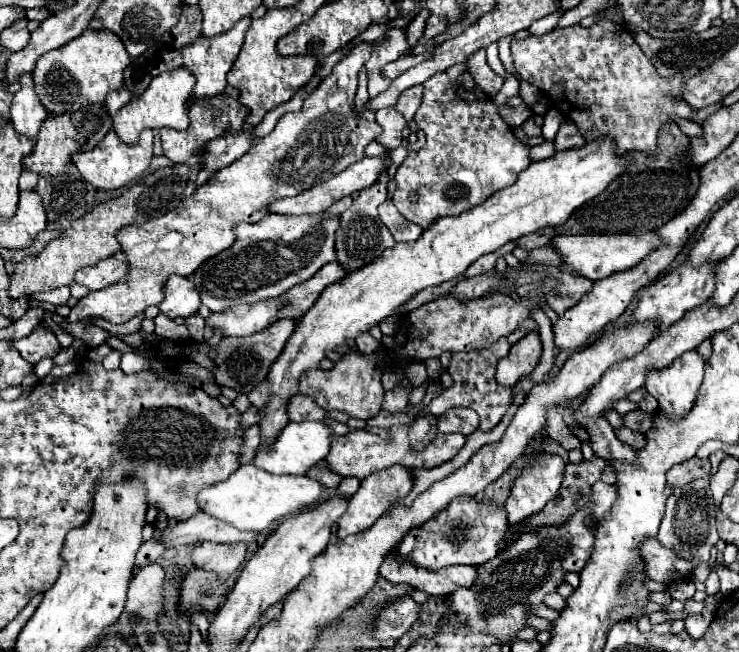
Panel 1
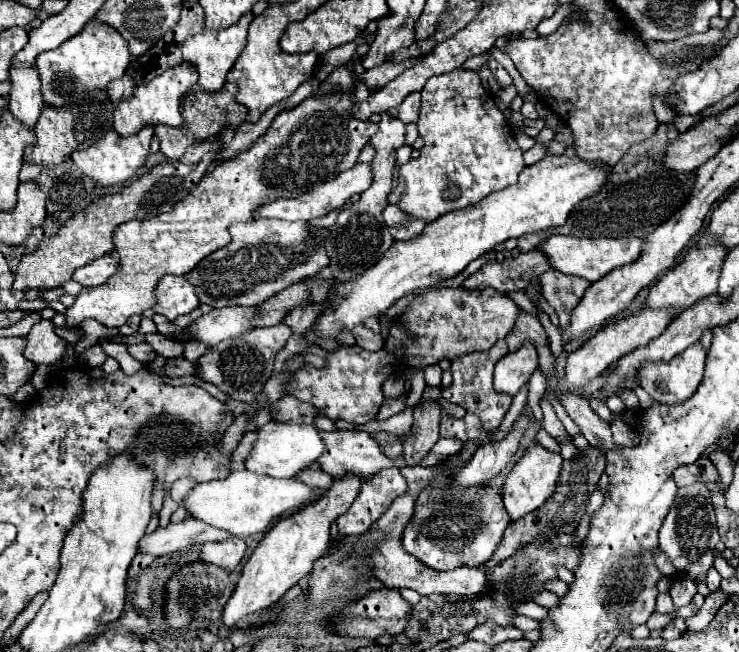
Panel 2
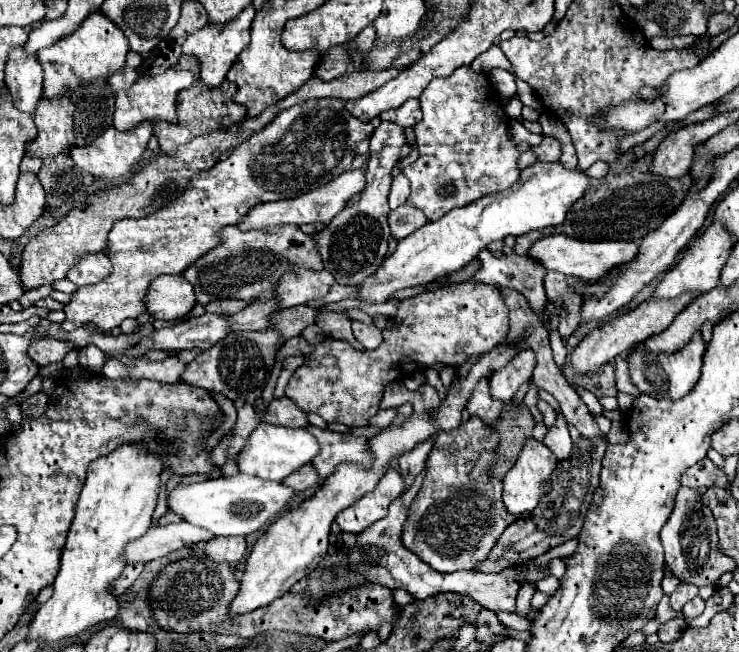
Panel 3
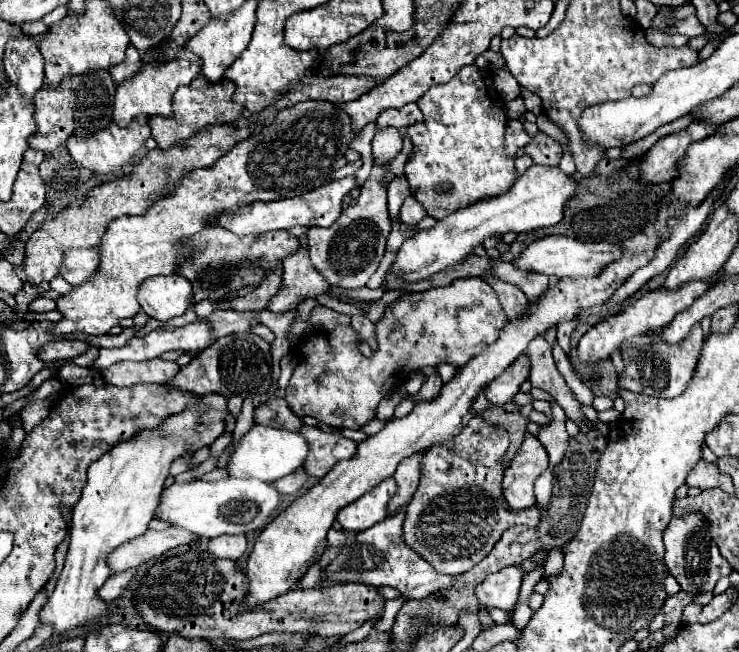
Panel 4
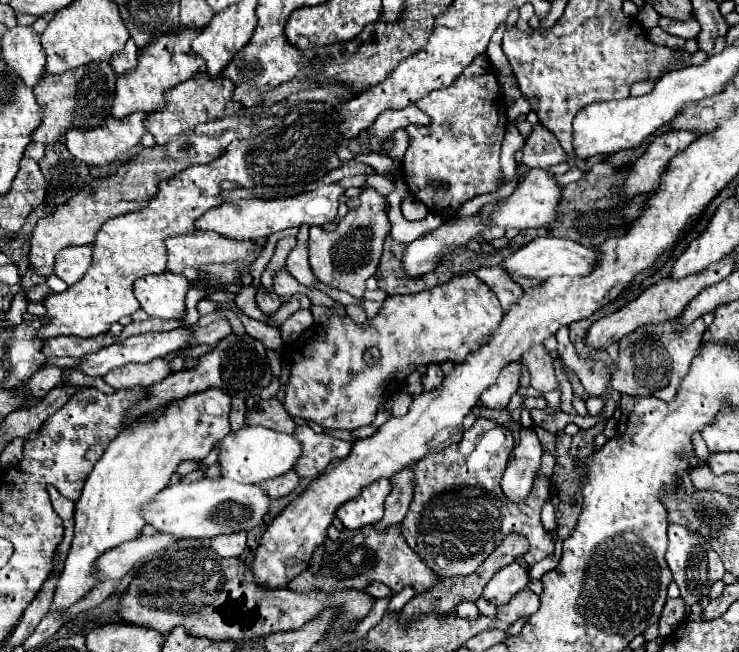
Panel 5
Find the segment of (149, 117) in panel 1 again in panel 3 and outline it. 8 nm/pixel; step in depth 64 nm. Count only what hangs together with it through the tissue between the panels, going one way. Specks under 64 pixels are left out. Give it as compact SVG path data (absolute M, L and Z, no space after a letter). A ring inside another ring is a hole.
M178 60L164 74L158 76L140 76L130 88L116 92L116 110L114 110L114 128L116 130L132 130L142 120L166 120L176 122L176 94L182 88L188 88L192 82L200 78L198 60Z

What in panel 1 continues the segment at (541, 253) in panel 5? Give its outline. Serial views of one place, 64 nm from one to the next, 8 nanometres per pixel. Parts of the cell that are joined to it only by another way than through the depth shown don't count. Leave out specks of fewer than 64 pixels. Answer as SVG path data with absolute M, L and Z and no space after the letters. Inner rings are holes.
M644 232L644 234L584 234L584 236L554 236L552 246L556 246L556 252L560 254L560 260L568 266L572 266L574 272L588 280L600 280L614 272L628 270L642 262L656 246L660 246L660 238L656 238L656 232Z

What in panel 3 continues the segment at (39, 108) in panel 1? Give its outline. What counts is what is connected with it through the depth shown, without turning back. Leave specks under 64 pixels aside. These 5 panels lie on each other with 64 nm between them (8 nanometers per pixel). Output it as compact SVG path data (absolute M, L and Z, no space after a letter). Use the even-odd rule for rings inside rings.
M22 48L10 50L6 60L6 86L14 96L16 108L34 114L42 96L42 66L36 54L28 54Z

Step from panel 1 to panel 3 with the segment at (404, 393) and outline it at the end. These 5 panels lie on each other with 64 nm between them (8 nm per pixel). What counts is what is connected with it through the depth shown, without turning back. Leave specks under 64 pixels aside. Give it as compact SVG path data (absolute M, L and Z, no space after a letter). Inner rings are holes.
M386 410L386 412L378 412L368 424L374 428L388 428L394 418L396 418L396 410Z

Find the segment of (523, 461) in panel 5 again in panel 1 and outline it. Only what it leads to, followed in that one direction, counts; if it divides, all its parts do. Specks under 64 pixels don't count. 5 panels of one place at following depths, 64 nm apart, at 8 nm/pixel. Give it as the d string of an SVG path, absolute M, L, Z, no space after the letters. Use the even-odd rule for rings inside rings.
M534 452L530 458L530 464L520 472L520 476L516 476L516 480L510 484L510 496L504 504L506 512L508 512L508 522L510 526L522 522L524 518L528 518L530 514L540 512L558 492L560 482L562 482L562 472L564 472L564 460L556 454L544 454L544 452Z

